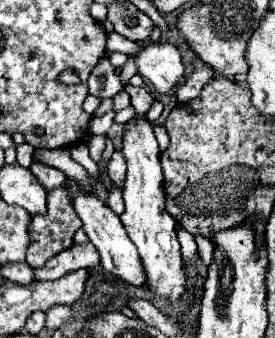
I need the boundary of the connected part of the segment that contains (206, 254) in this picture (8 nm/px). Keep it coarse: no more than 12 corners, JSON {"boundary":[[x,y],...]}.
{"boundary":[[201,235],[195,237],[201,261],[211,265],[215,245]]}

